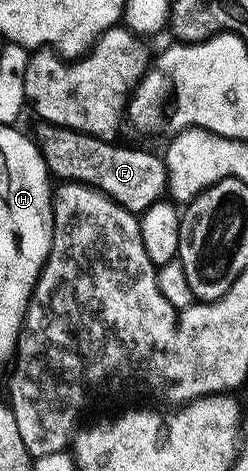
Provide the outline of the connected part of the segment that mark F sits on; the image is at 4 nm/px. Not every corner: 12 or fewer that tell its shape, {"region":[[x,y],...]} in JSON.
{"region":[[39,122],[55,180],[125,211],[167,194],[161,154]]}

